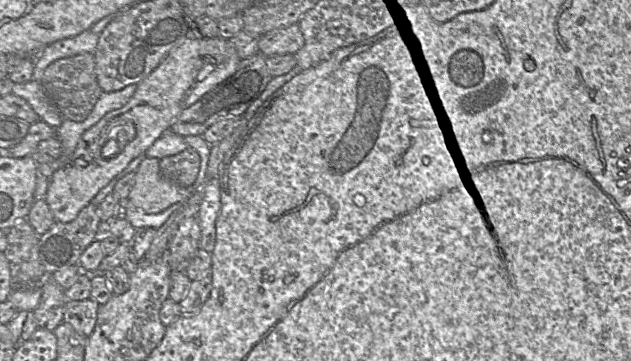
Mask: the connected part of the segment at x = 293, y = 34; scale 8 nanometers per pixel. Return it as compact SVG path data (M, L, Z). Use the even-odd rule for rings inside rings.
M297 26L271 31L259 37L258 53L268 58L271 56L294 55L303 46L304 39Z

